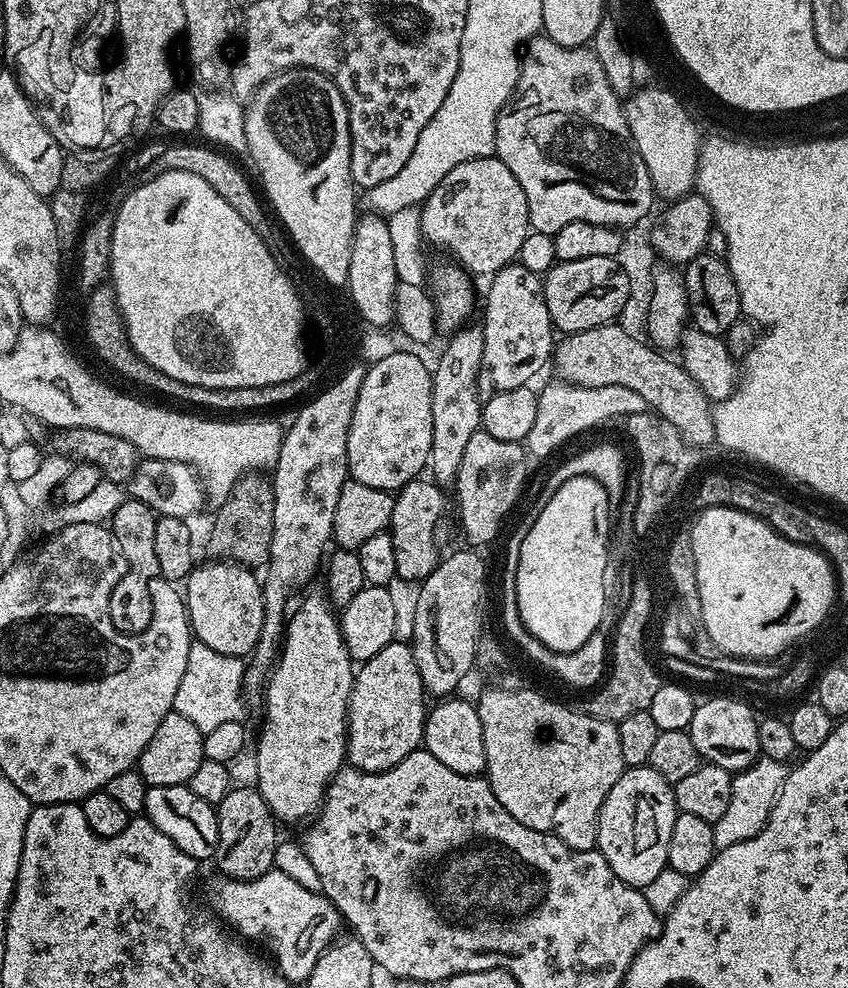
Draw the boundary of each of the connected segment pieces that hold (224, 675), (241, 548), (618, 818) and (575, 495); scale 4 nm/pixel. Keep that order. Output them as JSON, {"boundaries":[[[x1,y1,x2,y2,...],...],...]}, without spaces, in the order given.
{"boundaries":[[[194,640,186,660,186,671,175,695,173,711,188,718,203,734,225,722,242,722,245,719,245,705,242,703,245,667,245,661,241,657,219,654,205,643]],[[259,471,249,472,234,486,224,504,215,509,216,517,212,520,212,529,208,532,209,557,242,564,246,568,260,570,270,558,270,538,274,538,274,490,272,481]],[[625,767,624,773,614,782,596,827,596,848,610,862,610,870,630,886,644,887,662,870,668,867,670,834,674,834,674,822,678,815,676,793,658,770,650,767]],[[592,476,570,478,568,482,562,483,562,486,558,487,558,490,555,490,552,498,543,501,539,507,541,507,540,513,535,513,529,532,522,538,521,554,518,555,516,584,517,604,518,610,520,611,521,622,525,624,526,630,530,630,530,634,533,635,534,638,538,638,538,642,542,642,550,650,565,654,577,652,580,647,595,634,598,626,604,617,606,617,606,610,604,610,604,594,606,594,606,588,602,584,602,576,610,572,610,566,608,566,608,523,612,520,614,507,608,500,606,490]]]}

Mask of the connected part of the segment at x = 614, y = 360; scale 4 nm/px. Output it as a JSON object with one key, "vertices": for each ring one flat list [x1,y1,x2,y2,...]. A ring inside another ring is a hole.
{"vertices":[[618,322,590,330,570,332,554,348,555,374,561,381,580,387,626,386,646,398,648,408,678,429,685,443,701,450,715,441,713,405,708,395,679,363,667,360,651,343,630,338]]}

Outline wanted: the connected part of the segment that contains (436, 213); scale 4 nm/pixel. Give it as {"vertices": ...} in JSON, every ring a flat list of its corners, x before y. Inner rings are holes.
{"vertices":[[495,154,454,166,425,198,420,212,423,239,449,252,449,257,473,278,494,277,513,263,530,231,526,190,510,174,510,166]]}

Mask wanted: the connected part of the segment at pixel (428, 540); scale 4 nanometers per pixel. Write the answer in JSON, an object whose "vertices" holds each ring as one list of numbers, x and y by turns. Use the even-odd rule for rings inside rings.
{"vertices":[[417,478,395,493,394,514,388,528,394,542,396,575,401,581,423,582,442,559,442,551,436,545,436,527,444,516,444,492,445,489,431,479]]}

